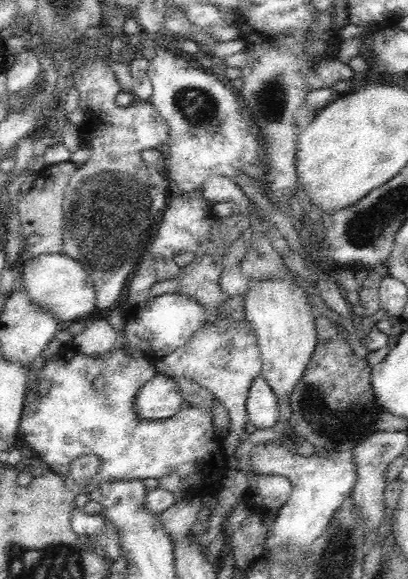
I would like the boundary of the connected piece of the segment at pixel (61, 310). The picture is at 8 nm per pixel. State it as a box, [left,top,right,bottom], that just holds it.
[21,253,96,325]

